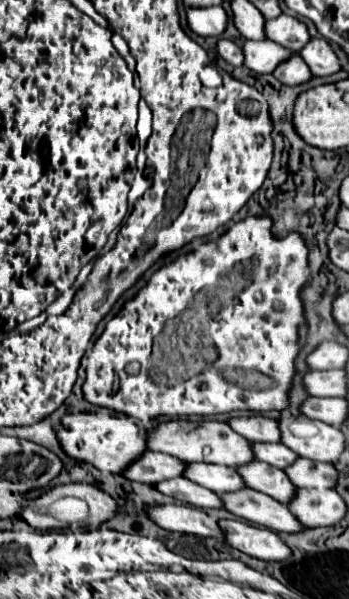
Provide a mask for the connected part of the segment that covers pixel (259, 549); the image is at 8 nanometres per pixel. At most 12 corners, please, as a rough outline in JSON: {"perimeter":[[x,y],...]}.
{"perimeter":[[221,520],[229,546],[267,562],[291,558],[269,528]]}

